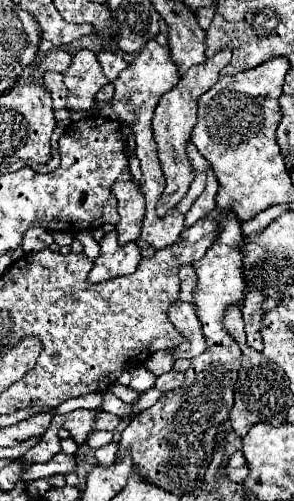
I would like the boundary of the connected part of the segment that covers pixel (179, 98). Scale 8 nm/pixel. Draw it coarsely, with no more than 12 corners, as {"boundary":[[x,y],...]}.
{"boundary":[[231,48],[191,66],[159,98],[153,116],[167,178],[157,214],[189,190],[185,144],[197,120],[197,98],[219,78]]}

